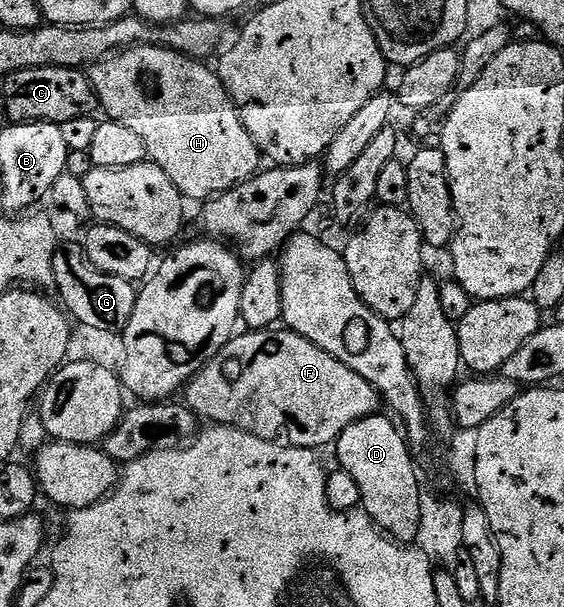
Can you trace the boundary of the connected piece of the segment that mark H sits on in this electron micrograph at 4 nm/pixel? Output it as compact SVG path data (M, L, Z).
M142 43L92 66L87 73L103 113L105 109L104 116L135 131L135 135L143 139L143 147L147 147L148 160L167 171L167 179L175 183L182 197L196 203L218 197L241 182L256 177L263 162L263 154L255 139L247 135L247 127L243 127L241 116L233 106L224 83L212 68L208 69L205 65L208 64L170 49L162 49L159 45Z

